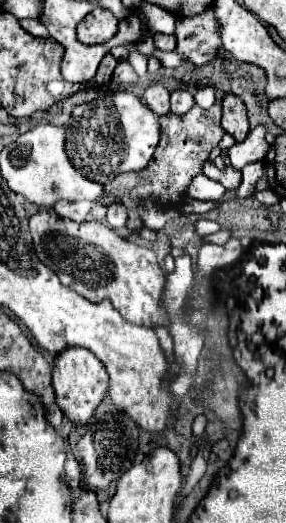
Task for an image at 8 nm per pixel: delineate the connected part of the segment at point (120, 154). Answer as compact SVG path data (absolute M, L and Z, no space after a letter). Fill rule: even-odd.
M121 90L105 94L73 110L71 120L67 122L65 150L71 164L85 178L107 184L117 174L143 170L153 156L159 134L161 128L157 116L135 94Z

